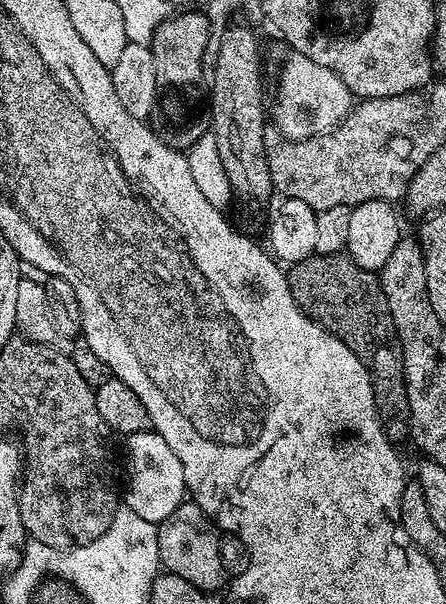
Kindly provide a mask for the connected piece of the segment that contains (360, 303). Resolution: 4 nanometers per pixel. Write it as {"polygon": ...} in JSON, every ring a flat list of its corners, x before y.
{"polygon":[[345,252,332,255,314,253,303,261,291,264,288,269,288,280,292,299,304,310,317,325,327,329,336,339,340,339,364,363,370,372,370,382,374,388,374,398,378,408,378,418,382,420,382,430,389,441,404,442,410,435,410,408,408,407,408,391,404,375,404,358,402,344,392,319,392,311,388,307,388,299,382,290,382,282,377,272,370,272,359,263,353,261]]}

